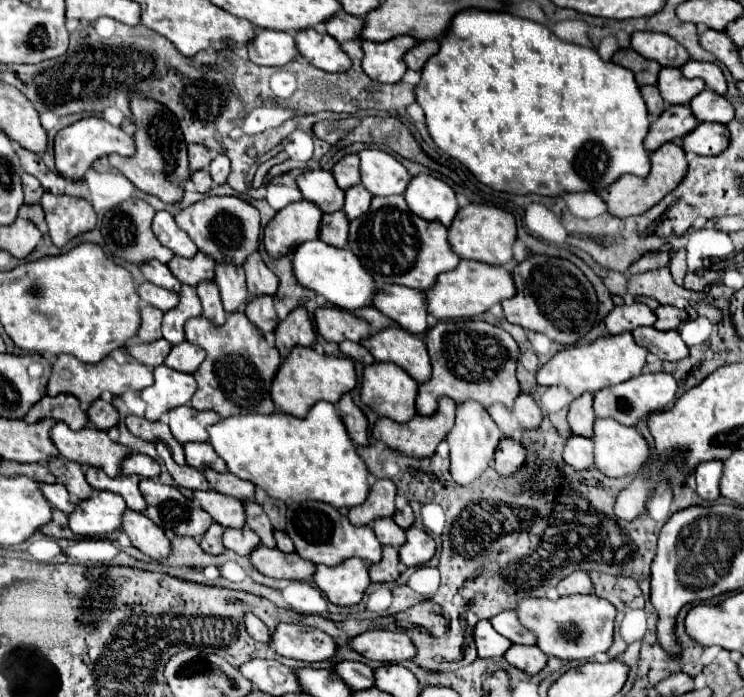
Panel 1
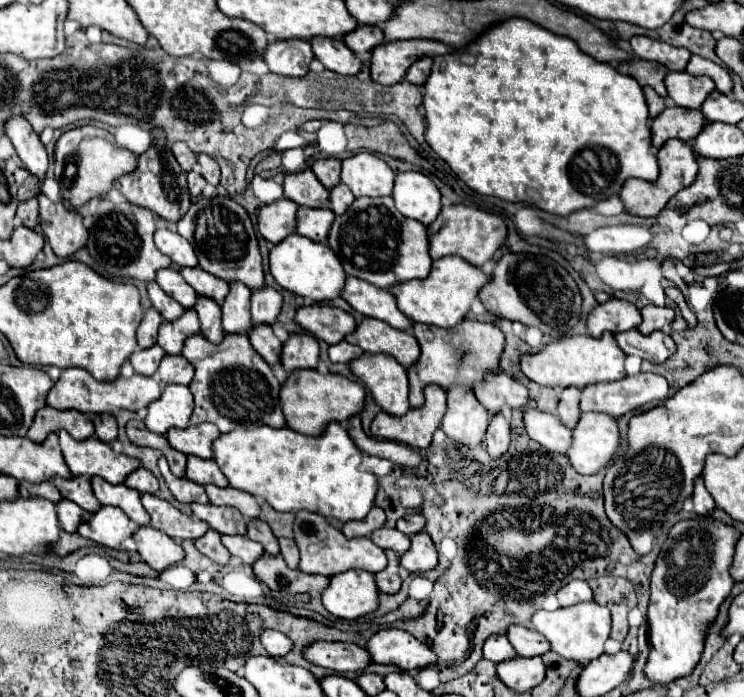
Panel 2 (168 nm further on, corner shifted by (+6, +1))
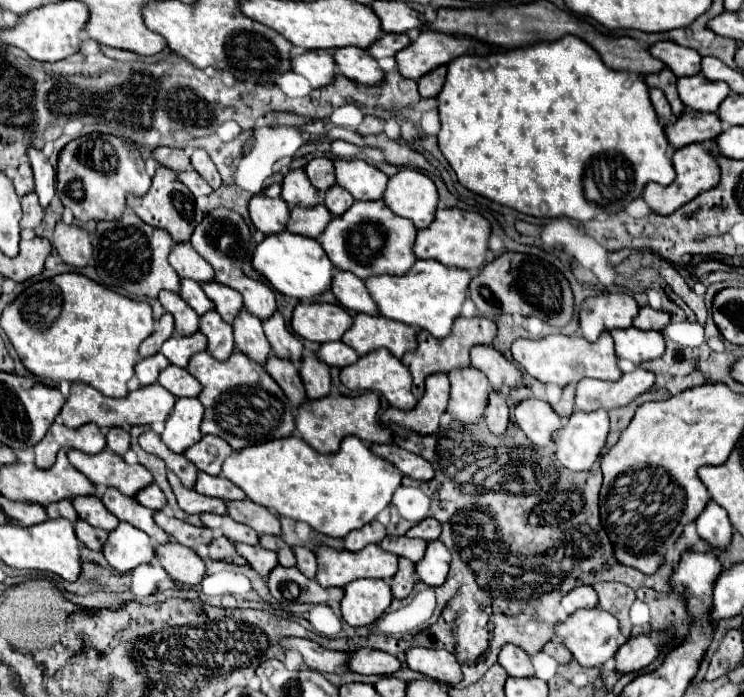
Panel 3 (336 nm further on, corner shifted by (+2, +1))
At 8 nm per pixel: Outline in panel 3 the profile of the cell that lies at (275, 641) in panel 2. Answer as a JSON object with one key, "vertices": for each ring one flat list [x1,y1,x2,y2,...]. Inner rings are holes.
{"vertices":[[286,639,286,649,294,649,304,657,304,663,310,669,320,673,348,673,348,653,326,651,324,647,308,641,308,639]]}

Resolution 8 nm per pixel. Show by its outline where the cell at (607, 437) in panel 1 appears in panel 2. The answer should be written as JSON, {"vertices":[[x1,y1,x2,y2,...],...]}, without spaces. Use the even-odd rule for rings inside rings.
{"vertices":[[582,413,572,435,574,441,568,459,582,475,594,475,608,467,620,451,616,419,606,413]]}

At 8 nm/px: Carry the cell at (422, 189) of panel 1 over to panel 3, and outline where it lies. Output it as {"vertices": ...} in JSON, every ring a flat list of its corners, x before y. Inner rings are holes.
{"vertices":[[400,169,390,177,382,201,398,217,408,217,420,231,434,221,438,193,432,179,424,173,416,169]]}

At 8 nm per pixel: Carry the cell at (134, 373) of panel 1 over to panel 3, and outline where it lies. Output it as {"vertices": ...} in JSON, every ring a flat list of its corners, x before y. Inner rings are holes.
{"vertices":[[154,383,150,387,142,387,138,391,132,391,128,397,124,399,110,399,110,397,104,397,102,393,98,393,94,387,88,387,88,385,72,385,72,393,70,393,70,399,66,401,62,413,60,413,60,419,62,423,66,423,68,427,72,429,78,429,86,423,96,423,100,429,110,429,110,427,134,427,134,425,152,425,156,421,166,421,174,409,174,403,176,403,176,397,166,391,162,385]]}

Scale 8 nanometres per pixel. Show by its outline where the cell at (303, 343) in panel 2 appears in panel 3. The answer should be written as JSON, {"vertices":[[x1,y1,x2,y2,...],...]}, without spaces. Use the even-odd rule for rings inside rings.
{"vertices":[[306,357,306,359,302,359,302,365,300,365,300,377,306,387,308,399,316,401,316,399,328,397,330,383,332,383,328,365,318,361,316,357]]}

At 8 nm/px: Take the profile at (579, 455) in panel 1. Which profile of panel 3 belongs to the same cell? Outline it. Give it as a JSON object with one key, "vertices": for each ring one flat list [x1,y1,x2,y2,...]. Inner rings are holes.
{"vertices":[[524,399,514,411,518,427,538,447,552,447,552,433,562,427,562,419,554,409,540,399]]}

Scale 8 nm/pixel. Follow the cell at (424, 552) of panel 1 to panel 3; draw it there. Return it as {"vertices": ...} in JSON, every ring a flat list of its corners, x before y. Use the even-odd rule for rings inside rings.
{"vertices":[[430,541,426,555,422,561,416,563,416,573,420,575,420,581,430,587,440,587,450,569,450,551,444,547,442,541]]}

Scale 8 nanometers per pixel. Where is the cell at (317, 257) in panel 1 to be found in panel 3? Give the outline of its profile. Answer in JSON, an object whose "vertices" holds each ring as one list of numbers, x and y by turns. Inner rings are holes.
{"vertices":[[282,231,278,235,266,235,264,241,252,251,252,267,258,271,276,291,294,299,314,299,316,295,330,289,332,263,316,239,306,239]]}

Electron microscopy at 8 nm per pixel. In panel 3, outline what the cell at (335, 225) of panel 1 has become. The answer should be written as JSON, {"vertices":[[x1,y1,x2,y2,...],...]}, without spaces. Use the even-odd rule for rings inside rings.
{"vertices":[[324,205,292,207,290,209,290,217,288,217,286,231,316,239,326,229,326,223,330,219,332,219,332,213]]}

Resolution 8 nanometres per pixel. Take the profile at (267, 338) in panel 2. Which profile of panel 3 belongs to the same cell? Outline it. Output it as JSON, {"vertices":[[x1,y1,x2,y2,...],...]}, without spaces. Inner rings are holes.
{"vertices":[[270,357,266,361,266,371,270,373,270,377,282,387,282,391,286,393,286,397,296,405,300,407,308,397,304,393,304,385,302,385,302,379,300,379,300,373,296,369,294,363,290,361,282,361,278,357]]}

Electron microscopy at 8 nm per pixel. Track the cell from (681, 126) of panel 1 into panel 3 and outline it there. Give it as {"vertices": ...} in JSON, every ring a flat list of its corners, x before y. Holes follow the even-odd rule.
{"vertices":[[686,111,676,119,672,127,666,129,666,137,674,149,692,145,692,143,704,143,712,141,722,133,722,121,716,117,716,113,698,113,698,111]]}

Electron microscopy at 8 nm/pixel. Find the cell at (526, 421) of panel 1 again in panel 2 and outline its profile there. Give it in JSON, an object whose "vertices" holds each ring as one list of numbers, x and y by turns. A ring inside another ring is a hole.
{"vertices":[[502,369,498,375,486,377,482,385,476,385,474,393,490,415,500,413,502,407,524,409,530,401,528,389,522,383,516,383,514,379,510,379]]}

